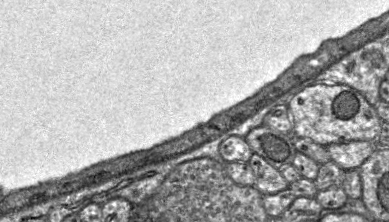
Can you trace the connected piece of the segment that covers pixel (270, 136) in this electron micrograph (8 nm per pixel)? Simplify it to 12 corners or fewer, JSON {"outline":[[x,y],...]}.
{"outline":[[265,125],[245,137],[253,153],[274,168],[292,164],[292,135]]}

